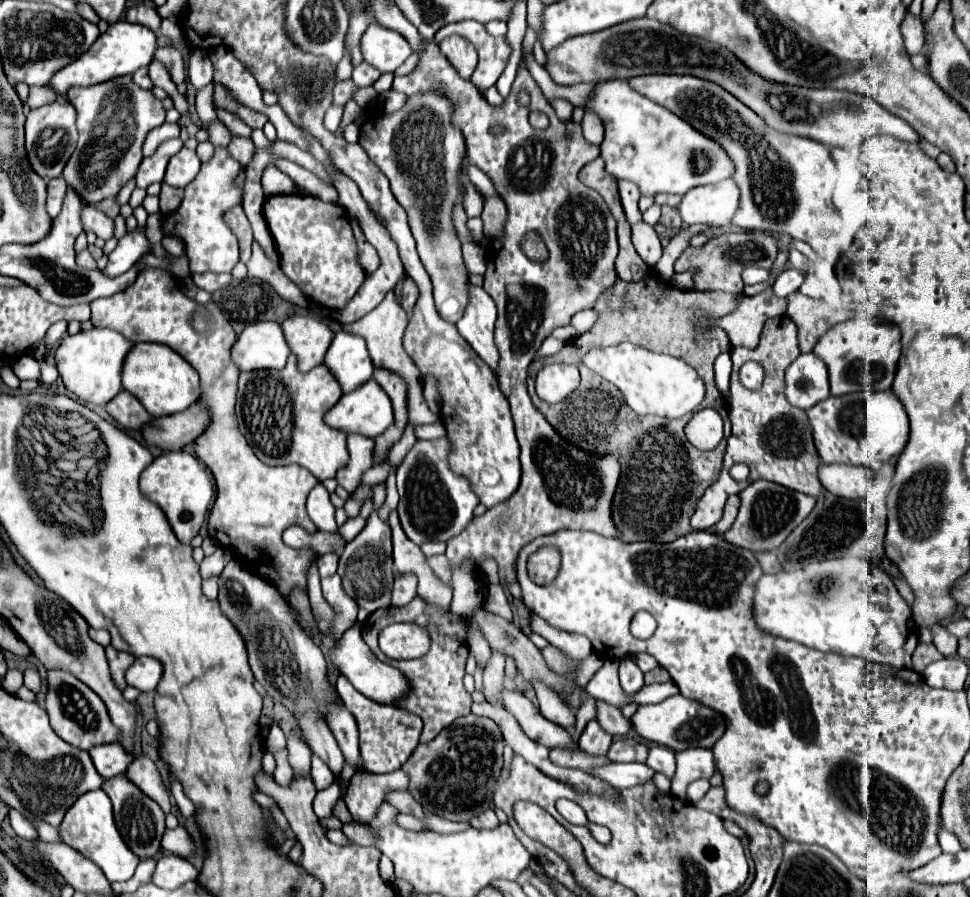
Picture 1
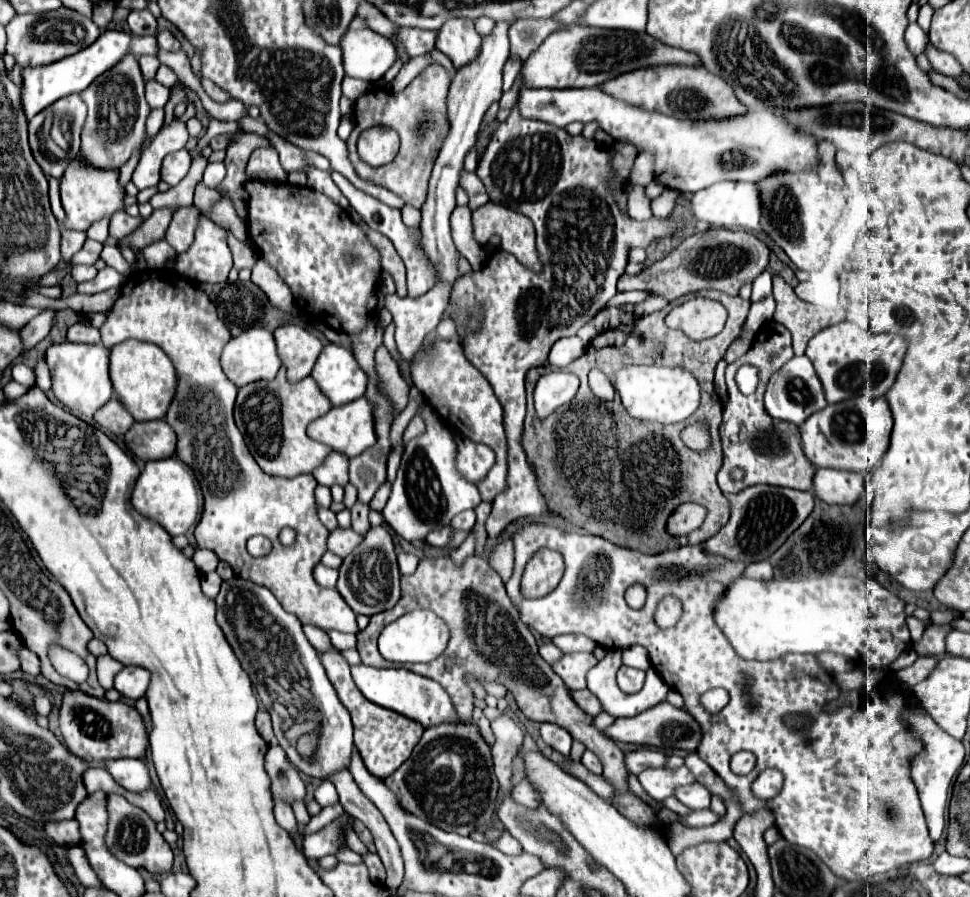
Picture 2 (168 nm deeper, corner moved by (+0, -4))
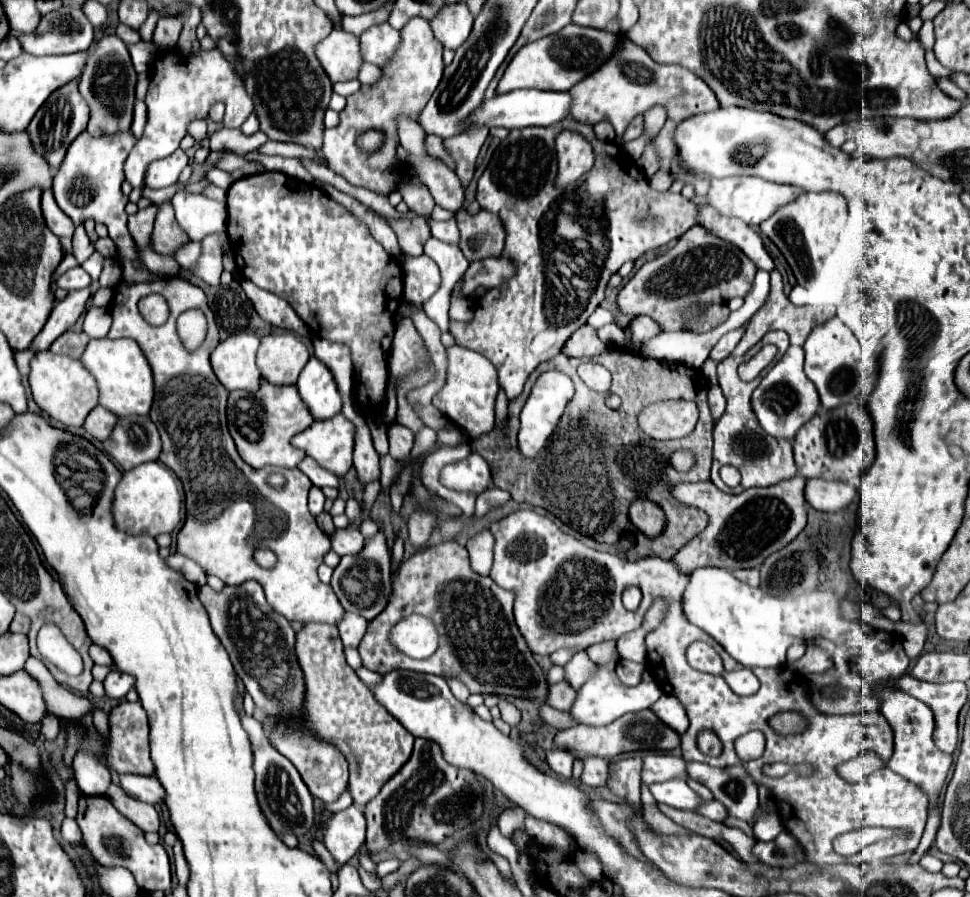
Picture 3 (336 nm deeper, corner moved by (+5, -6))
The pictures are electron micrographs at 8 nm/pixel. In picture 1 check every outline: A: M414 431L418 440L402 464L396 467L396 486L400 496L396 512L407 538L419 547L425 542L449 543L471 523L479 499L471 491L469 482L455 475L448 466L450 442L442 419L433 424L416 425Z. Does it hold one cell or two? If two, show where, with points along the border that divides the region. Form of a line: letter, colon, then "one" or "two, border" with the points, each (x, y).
A: two, border (446, 437), (432, 439), (418, 439)

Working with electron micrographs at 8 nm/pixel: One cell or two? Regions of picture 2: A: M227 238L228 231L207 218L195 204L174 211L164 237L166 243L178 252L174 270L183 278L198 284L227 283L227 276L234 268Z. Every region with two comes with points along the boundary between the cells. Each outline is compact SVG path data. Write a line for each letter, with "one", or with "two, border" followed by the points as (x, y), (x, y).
A: two, border (202, 213), (199, 216), (191, 243), (184, 251), (178, 254)

